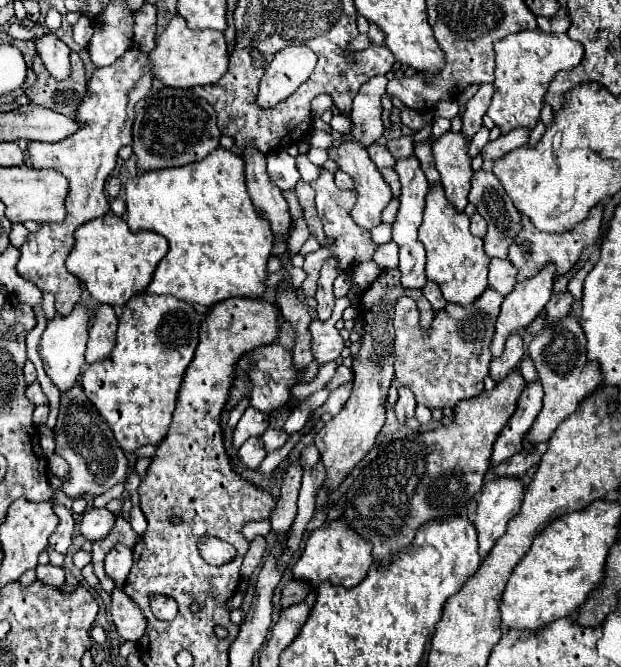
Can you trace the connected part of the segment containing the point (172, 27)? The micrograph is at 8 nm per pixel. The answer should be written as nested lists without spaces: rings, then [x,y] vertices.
[[[174,16],[166,26],[164,34],[158,38],[156,48],[152,50],[152,72],[154,78],[162,80],[166,86],[174,88],[192,88],[204,86],[220,80],[228,68],[228,48],[224,32],[216,30],[192,30],[184,24],[182,16]]]

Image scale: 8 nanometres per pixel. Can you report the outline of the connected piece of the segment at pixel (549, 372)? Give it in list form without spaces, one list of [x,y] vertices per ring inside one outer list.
[[[566,316],[564,320],[560,320],[550,328],[544,328],[542,334],[532,340],[532,344],[528,346],[528,352],[538,370],[540,382],[544,386],[544,408],[534,420],[532,428],[528,430],[526,440],[530,444],[540,444],[540,442],[546,442],[556,430],[556,426],[562,420],[566,420],[572,412],[576,412],[580,402],[600,386],[602,374],[596,364],[588,362],[584,332],[578,320],[572,316]]]

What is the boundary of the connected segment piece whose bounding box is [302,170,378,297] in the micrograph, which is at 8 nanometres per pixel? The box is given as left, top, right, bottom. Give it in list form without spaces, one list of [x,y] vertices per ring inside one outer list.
[[[322,170],[320,178],[316,182],[310,184],[314,190],[316,190],[316,210],[318,210],[318,216],[324,224],[324,234],[328,236],[328,240],[332,242],[330,246],[322,246],[320,250],[312,252],[306,256],[306,262],[304,262],[304,272],[308,274],[308,278],[304,280],[302,284],[302,290],[306,297],[315,297],[316,288],[318,288],[318,274],[320,274],[320,268],[324,266],[324,262],[328,262],[330,258],[334,258],[338,262],[338,272],[340,274],[346,274],[348,268],[356,266],[356,264],[362,264],[362,262],[368,262],[372,260],[378,244],[372,242],[370,238],[370,232],[366,228],[360,228],[352,218],[350,218],[350,210],[356,202],[356,192],[352,190],[340,190],[336,184],[334,184],[334,174]]]

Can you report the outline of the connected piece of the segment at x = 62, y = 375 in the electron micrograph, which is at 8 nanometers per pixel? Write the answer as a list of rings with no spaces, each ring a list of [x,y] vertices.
[[[76,306],[68,316],[54,316],[54,320],[48,322],[38,352],[40,358],[44,362],[44,370],[48,374],[48,378],[54,382],[54,386],[64,394],[68,392],[68,388],[72,388],[76,384],[76,380],[80,378],[82,366],[84,366],[84,350],[86,350],[86,340],[88,340],[88,322],[90,322],[90,314],[84,306]]]

